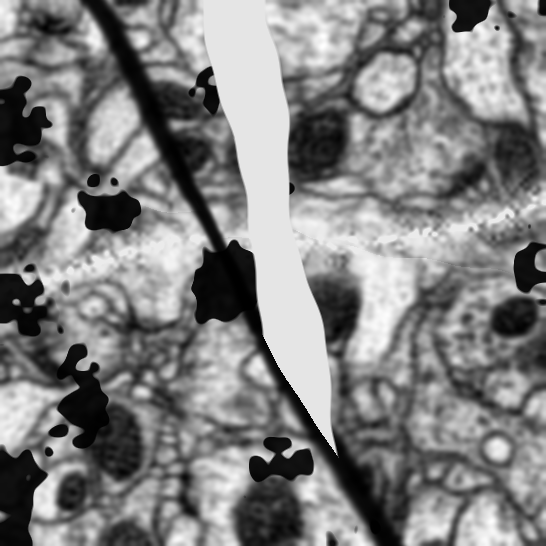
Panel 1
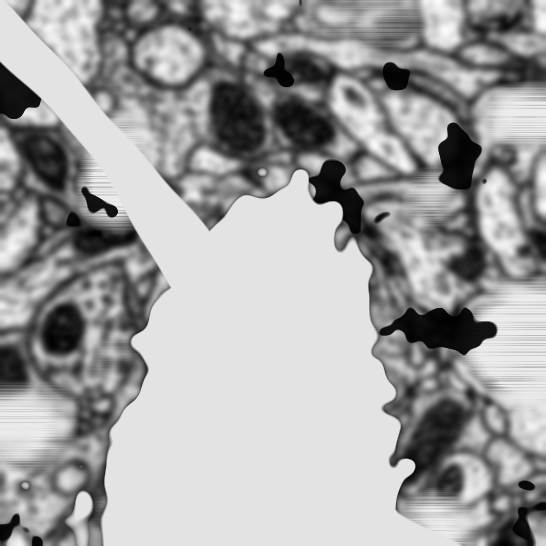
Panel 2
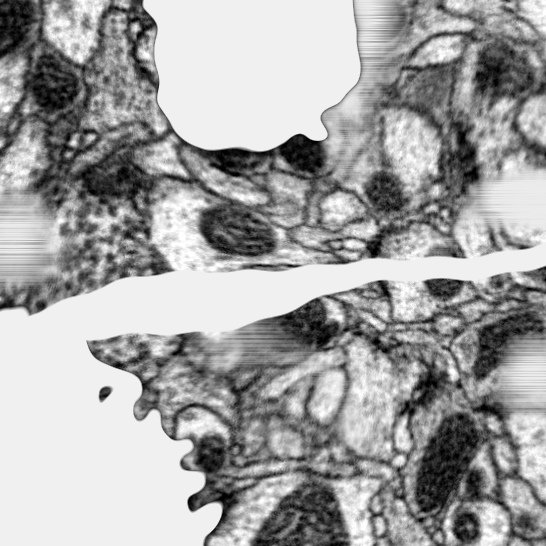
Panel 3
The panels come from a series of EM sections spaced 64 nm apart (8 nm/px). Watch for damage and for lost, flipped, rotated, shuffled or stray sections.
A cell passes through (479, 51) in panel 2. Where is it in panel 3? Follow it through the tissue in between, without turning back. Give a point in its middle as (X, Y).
(437, 50)

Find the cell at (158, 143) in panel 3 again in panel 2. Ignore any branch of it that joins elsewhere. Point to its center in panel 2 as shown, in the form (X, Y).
(206, 159)

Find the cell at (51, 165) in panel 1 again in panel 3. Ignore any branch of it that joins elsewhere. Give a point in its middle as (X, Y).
(469, 232)

